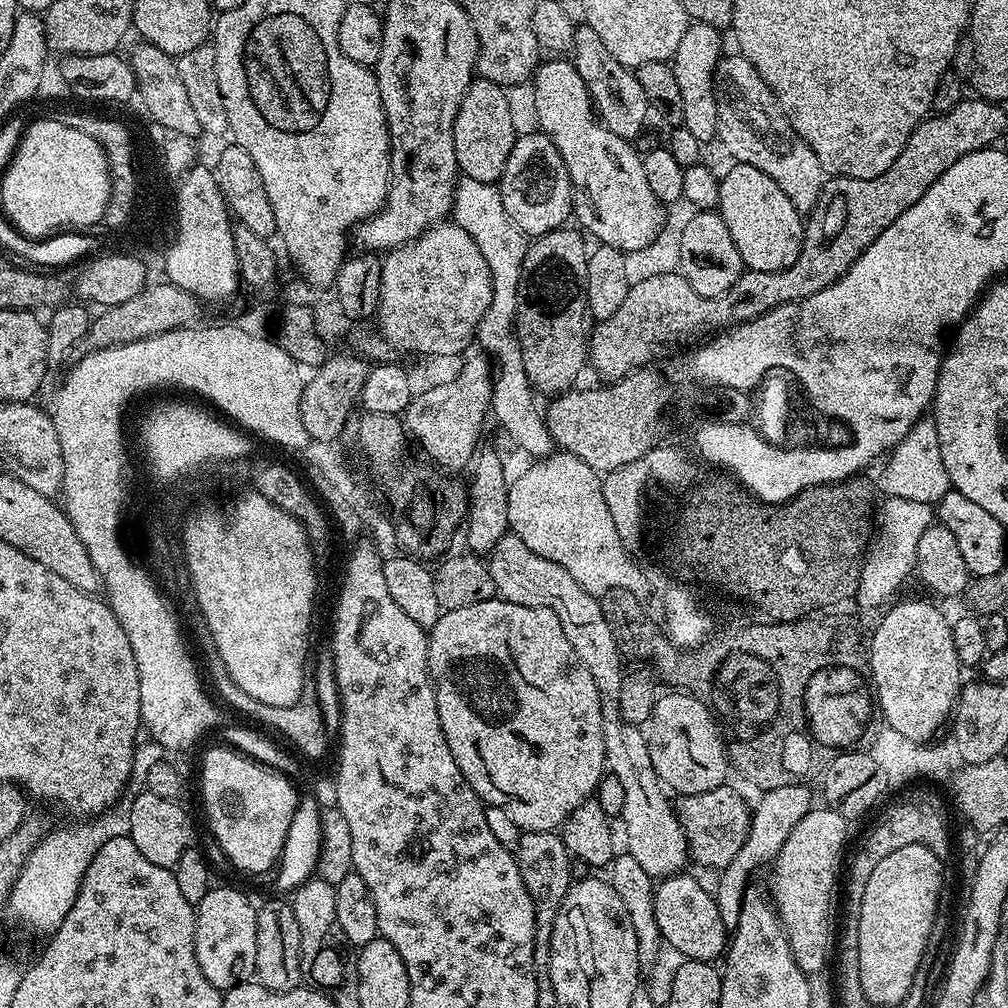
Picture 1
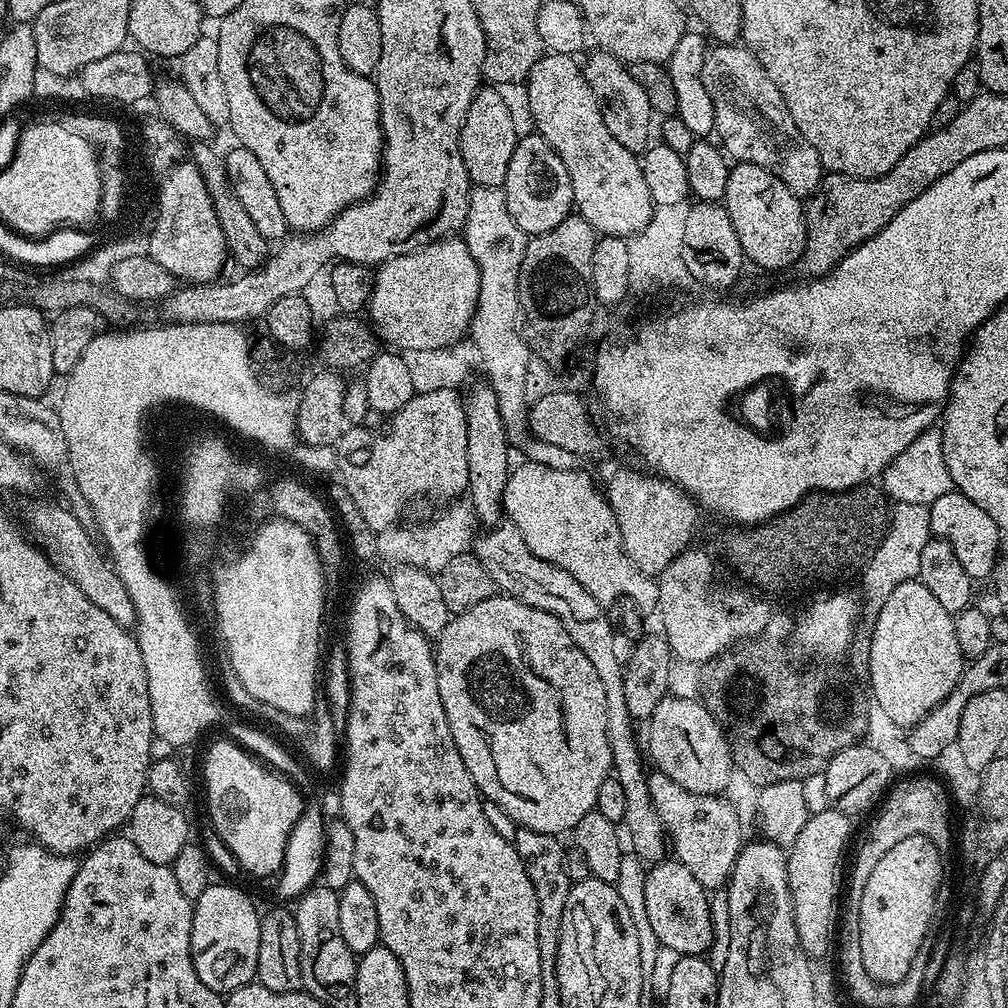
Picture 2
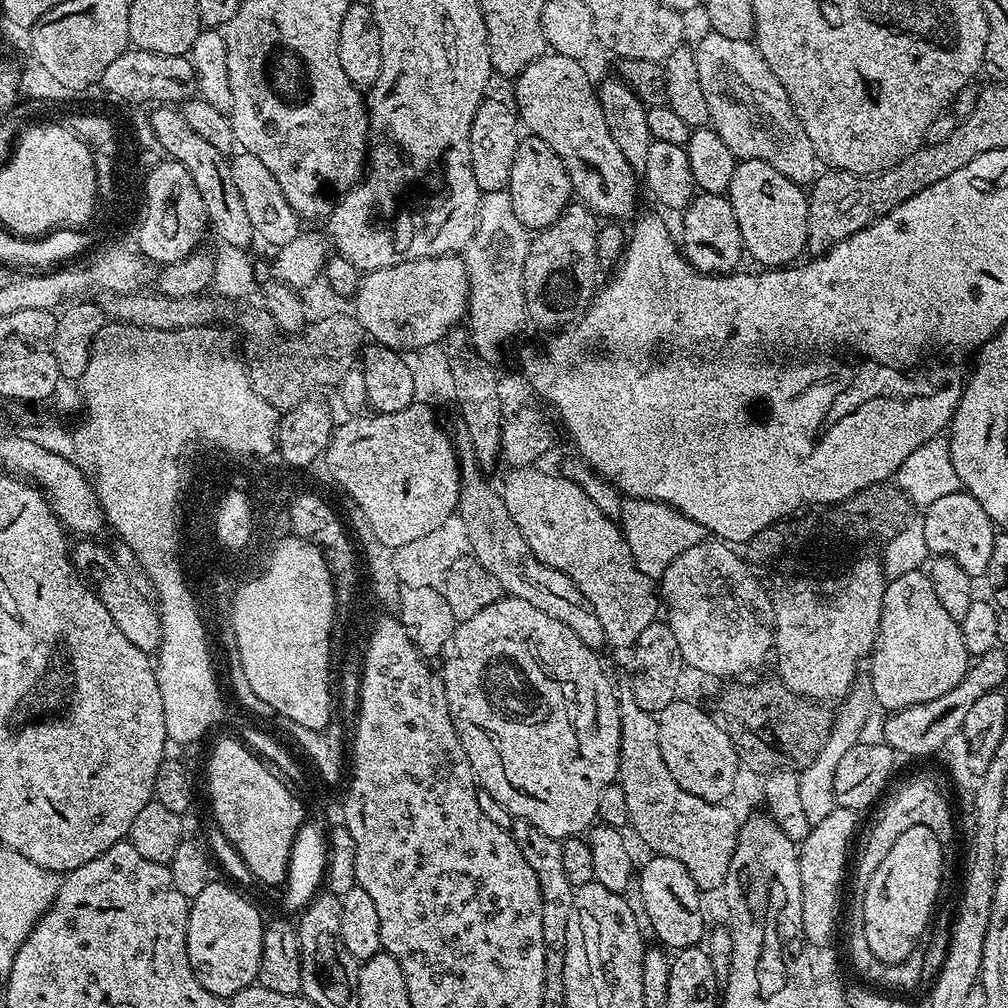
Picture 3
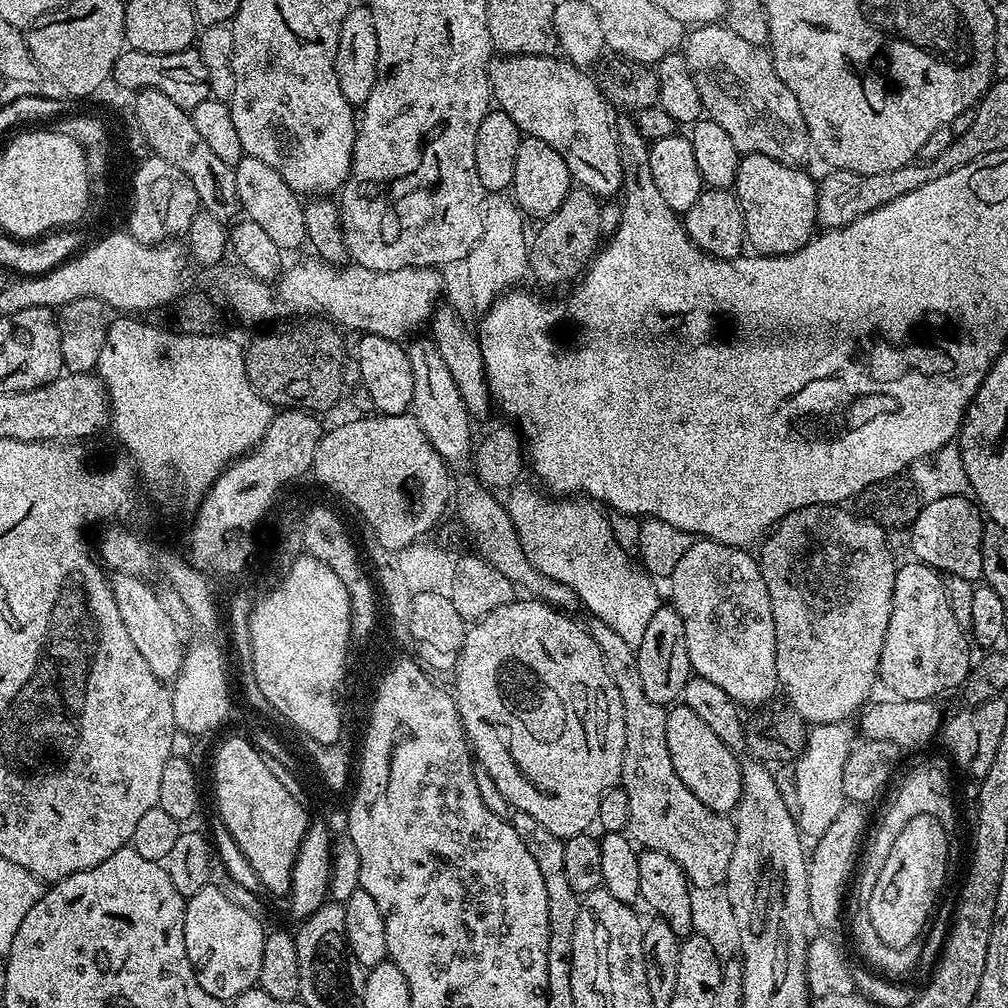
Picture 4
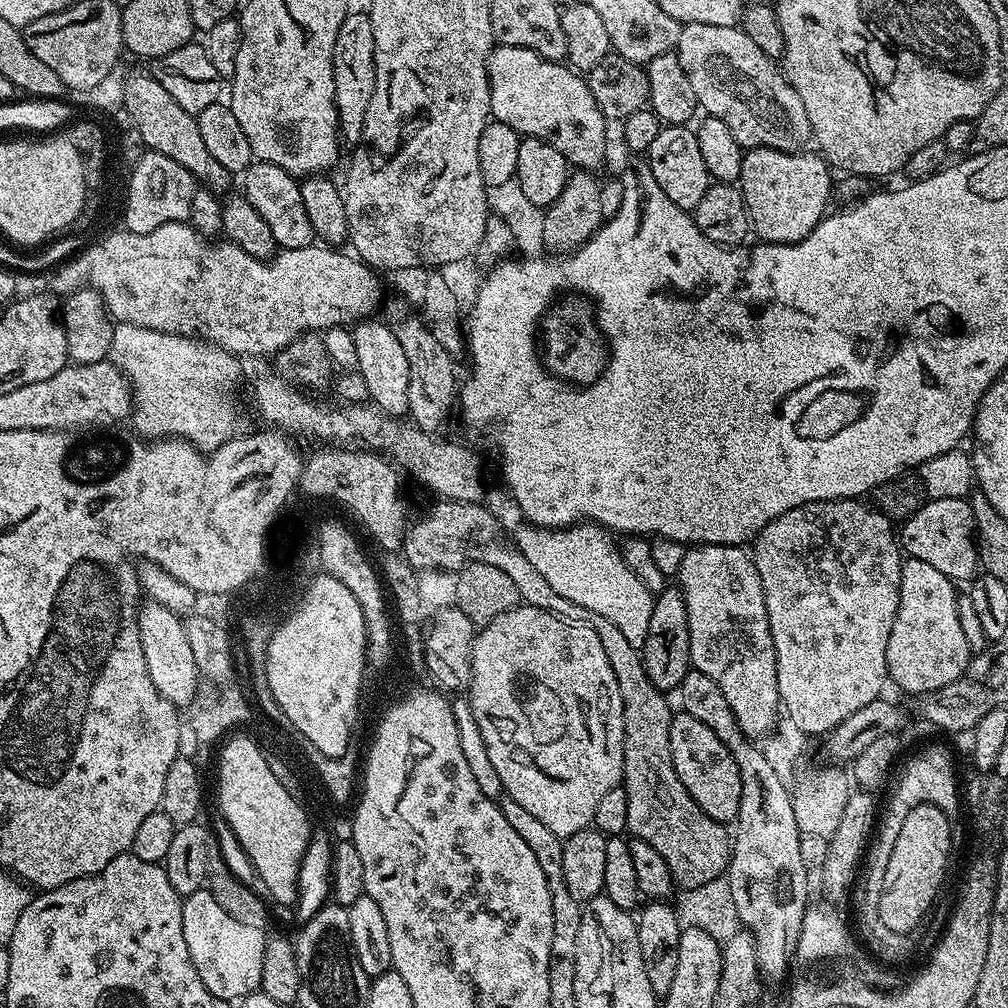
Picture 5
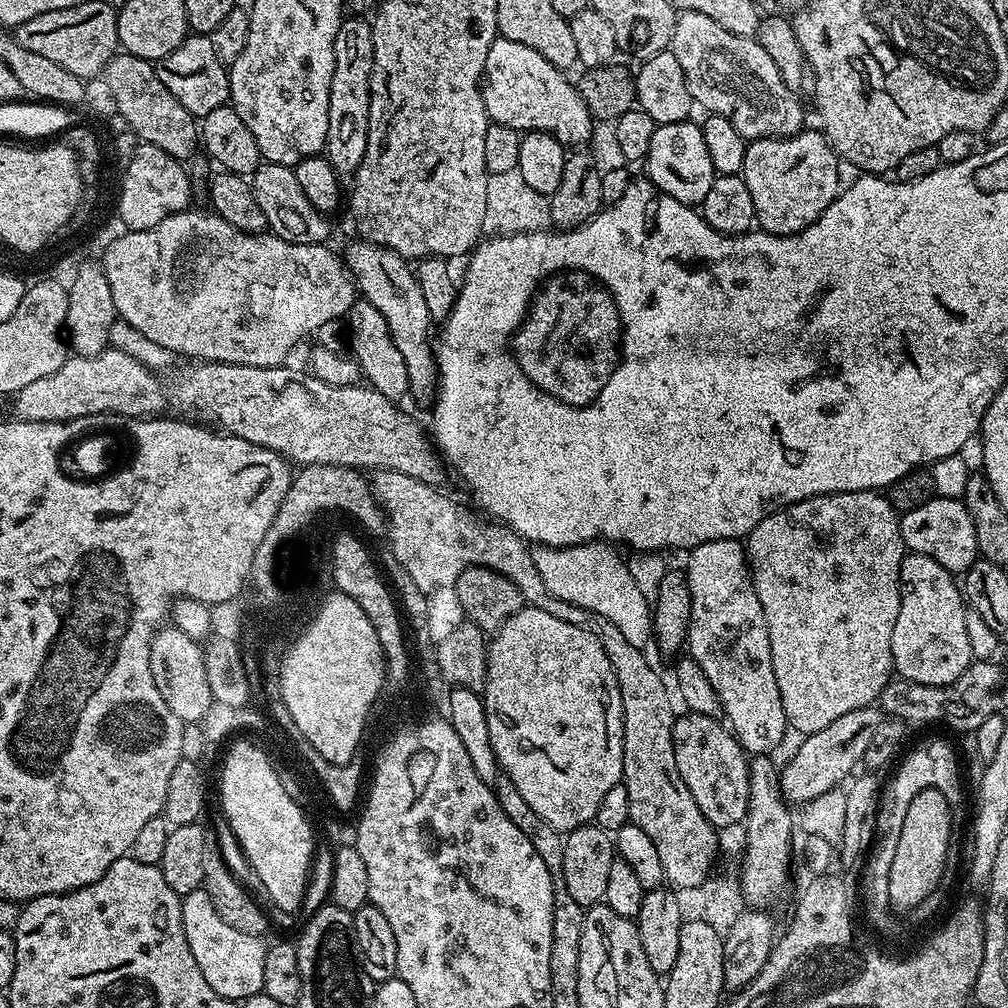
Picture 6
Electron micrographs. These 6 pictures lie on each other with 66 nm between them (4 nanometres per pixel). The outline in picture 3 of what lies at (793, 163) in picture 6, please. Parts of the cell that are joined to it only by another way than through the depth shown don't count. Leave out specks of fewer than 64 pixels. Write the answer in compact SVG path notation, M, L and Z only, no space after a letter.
M742 160L737 163L734 178L730 178L726 195L730 206L734 206L738 230L742 230L745 253L760 263L757 265L765 269L782 268L799 261L805 255L808 247L808 192L801 185L790 182L786 174L778 174L778 170L774 170L774 166L766 166L766 162Z

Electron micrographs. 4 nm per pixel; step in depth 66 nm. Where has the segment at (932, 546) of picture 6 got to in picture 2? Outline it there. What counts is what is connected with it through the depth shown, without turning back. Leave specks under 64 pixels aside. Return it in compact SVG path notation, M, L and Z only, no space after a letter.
M955 490L950 494L942 494L942 498L938 498L938 502L929 504L928 508L931 535L937 540L945 540L950 542L950 546L954 546L954 554L958 554L958 562L962 562L962 570L970 574L972 581L987 581L1001 555L1002 533L994 518L990 518L990 514L982 510L982 506L974 506L970 498Z

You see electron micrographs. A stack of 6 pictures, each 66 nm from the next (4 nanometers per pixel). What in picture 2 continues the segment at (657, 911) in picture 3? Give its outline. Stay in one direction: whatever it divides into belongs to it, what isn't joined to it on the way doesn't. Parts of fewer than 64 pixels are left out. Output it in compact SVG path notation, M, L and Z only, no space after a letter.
M665 858L653 863L648 872L648 877L644 880L644 916L648 919L648 928L656 935L656 940L660 944L665 944L670 951L676 952L677 957L682 956L704 956L712 942L712 911L713 905L708 905L709 893L686 870L686 866L675 858Z

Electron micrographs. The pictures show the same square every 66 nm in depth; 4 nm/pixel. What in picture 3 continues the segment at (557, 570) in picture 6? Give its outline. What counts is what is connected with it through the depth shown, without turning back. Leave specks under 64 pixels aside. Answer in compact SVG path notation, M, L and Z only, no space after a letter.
M529 466L511 469L507 474L509 476L502 487L504 505L506 510L510 510L510 518L514 518L518 530L522 530L522 538L526 538L530 550L534 550L534 554L546 566L562 570L562 574L566 574L574 586L586 594L586 602L594 606L594 614L598 614L598 622L602 622L604 638L609 645L631 649L638 642L638 634L642 634L646 626L658 619L658 588L652 578L638 570L621 525L602 514L581 486L555 471L543 472L540 466Z

